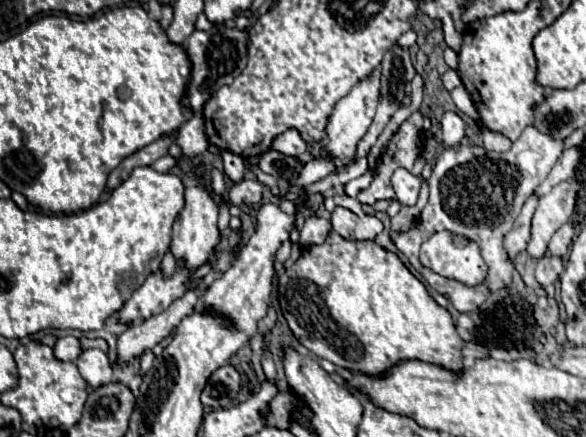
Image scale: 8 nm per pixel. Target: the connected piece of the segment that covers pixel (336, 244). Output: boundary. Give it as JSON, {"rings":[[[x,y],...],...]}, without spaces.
{"rings":[[[329,232],[329,236],[325,238],[323,244],[311,244],[311,246],[301,246],[301,256],[279,276],[279,306],[281,306],[281,312],[291,328],[291,332],[295,334],[295,338],[305,346],[309,348],[311,352],[315,352],[317,356],[321,358],[327,358],[329,362],[333,362],[335,366],[339,368],[345,368],[345,370],[353,370],[353,372],[363,372],[363,374],[371,374],[371,376],[377,376],[377,374],[383,374],[385,370],[389,370],[393,364],[401,362],[401,360],[423,360],[423,362],[431,362],[431,364],[439,364],[439,366],[445,366],[449,370],[455,370],[459,372],[463,368],[463,356],[461,356],[461,348],[463,348],[463,340],[459,338],[457,330],[455,330],[455,324],[451,320],[451,314],[441,308],[433,298],[431,294],[427,292],[425,284],[419,282],[409,270],[407,266],[399,260],[399,256],[395,252],[389,252],[385,248],[381,248],[379,244],[375,244],[373,240],[345,240],[343,236],[337,236],[337,232]]]}

